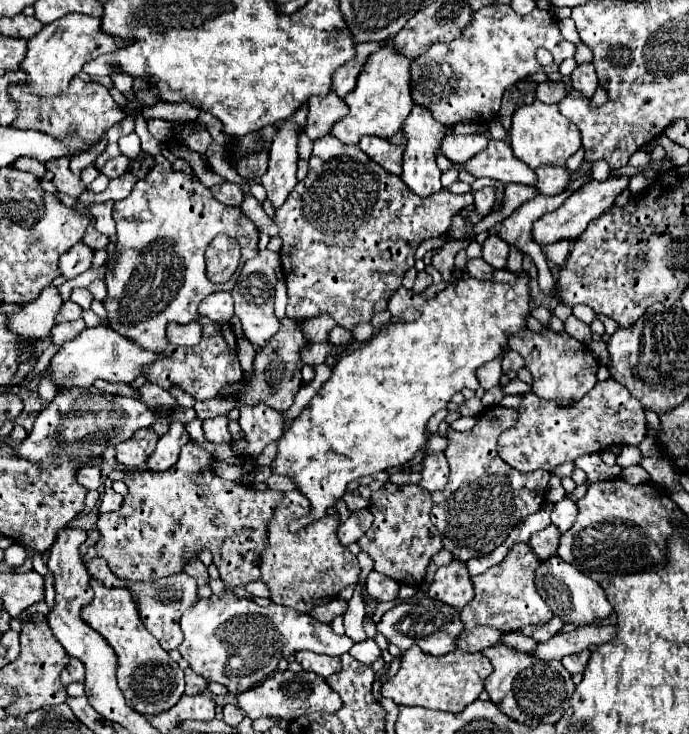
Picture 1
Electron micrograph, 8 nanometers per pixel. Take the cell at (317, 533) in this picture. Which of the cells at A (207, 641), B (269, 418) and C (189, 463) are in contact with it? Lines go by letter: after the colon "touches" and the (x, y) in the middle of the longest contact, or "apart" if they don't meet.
A: touches (291, 608)
B: apart
C: touches (266, 536)

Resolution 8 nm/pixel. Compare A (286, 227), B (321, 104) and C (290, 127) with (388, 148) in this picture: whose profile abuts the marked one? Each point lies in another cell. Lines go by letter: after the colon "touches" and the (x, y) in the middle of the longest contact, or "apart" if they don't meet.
A: touches (377, 162)
B: apart
C: apart

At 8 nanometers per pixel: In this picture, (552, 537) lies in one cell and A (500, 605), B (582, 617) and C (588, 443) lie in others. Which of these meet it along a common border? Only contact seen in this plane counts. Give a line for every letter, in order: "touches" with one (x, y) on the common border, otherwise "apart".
A: touches (533, 552)
B: touches (548, 558)
C: apart

